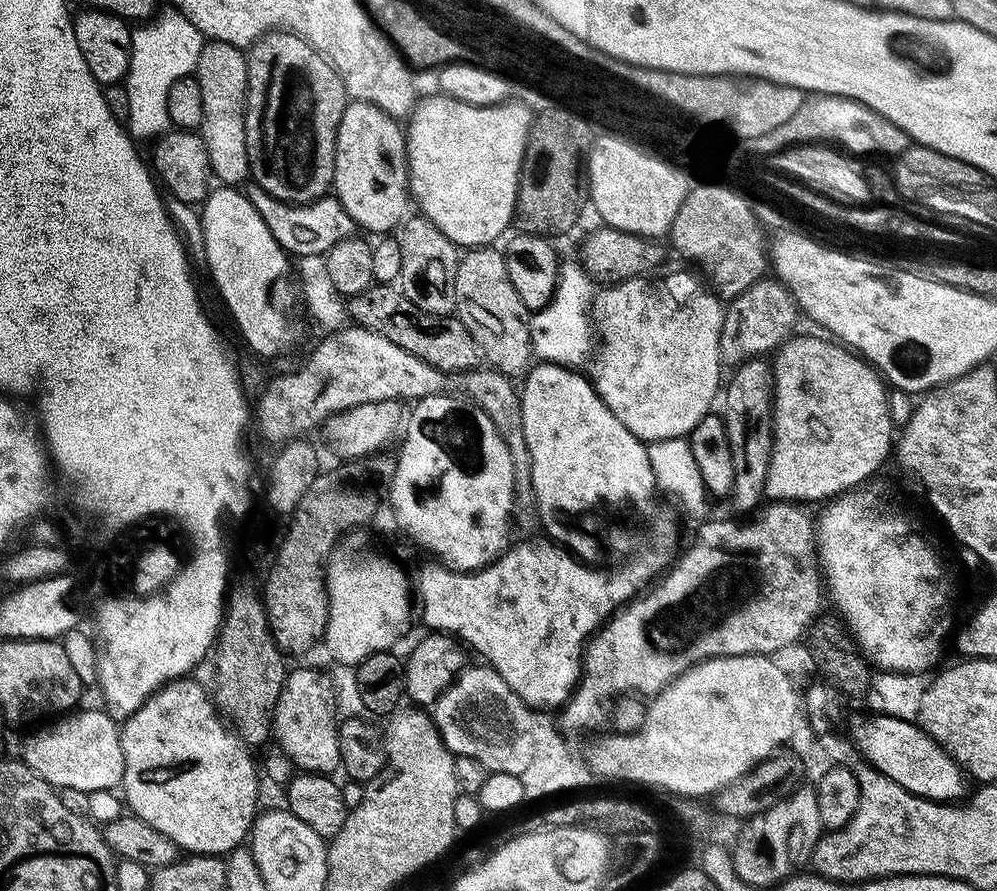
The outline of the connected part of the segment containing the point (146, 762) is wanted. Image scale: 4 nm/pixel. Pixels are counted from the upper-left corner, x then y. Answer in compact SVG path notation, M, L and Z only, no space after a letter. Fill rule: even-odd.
M181 678L171 684L165 684L155 696L149 699L148 703L142 705L134 715L127 717L120 728L120 741L122 742L122 754L124 755L124 779L122 781L122 800L127 811L131 815L142 818L158 834L164 834L174 842L177 849L188 854L199 854L202 856L220 856L233 852L241 847L249 839L249 832L252 829L253 820L258 815L256 808L256 772L258 776L258 764L252 761L249 745L240 739L239 735L226 723L225 717L218 711L213 697L193 678Z

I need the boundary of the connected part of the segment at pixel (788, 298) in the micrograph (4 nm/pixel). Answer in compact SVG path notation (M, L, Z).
M762 278L727 303L719 332L721 359L736 366L766 350L773 351L791 337L797 318L800 311L788 288L774 278Z

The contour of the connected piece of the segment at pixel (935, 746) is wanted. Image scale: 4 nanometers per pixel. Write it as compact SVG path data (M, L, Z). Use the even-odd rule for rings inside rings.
M868 714L865 720L856 724L856 729L850 733L851 739L859 748L860 755L872 767L878 769L886 778L898 782L910 794L921 796L927 800L941 802L956 802L970 785L969 777L950 758L950 754L938 741L925 732L919 723L902 718Z

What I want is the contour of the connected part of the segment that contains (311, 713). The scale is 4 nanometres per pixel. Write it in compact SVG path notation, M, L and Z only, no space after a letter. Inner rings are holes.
M295 668L288 673L272 719L275 743L300 772L332 774L340 768L340 720L336 716L336 688L324 672L316 668Z

